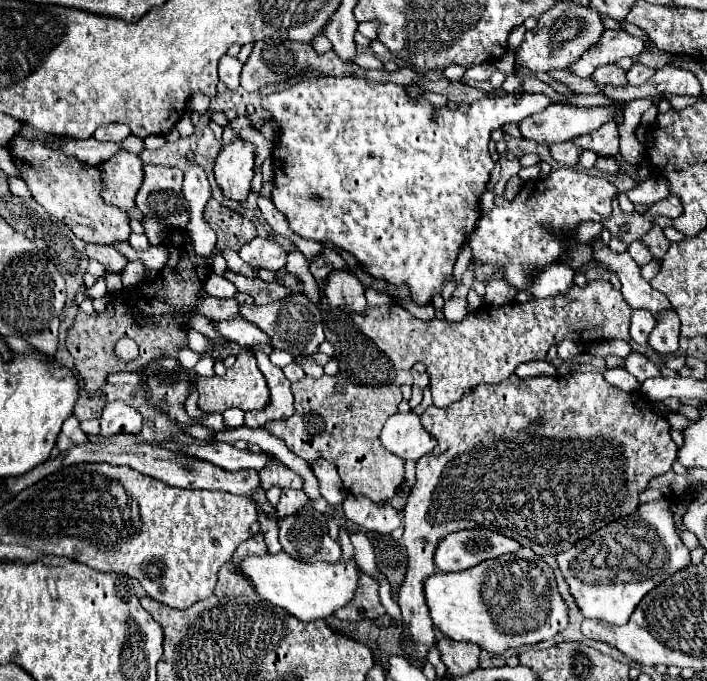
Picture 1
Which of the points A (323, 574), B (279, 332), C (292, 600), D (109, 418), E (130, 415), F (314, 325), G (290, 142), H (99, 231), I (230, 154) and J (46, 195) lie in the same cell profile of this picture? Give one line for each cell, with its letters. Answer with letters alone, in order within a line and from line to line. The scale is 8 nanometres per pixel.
A C
B F
D E
G
H J
I

